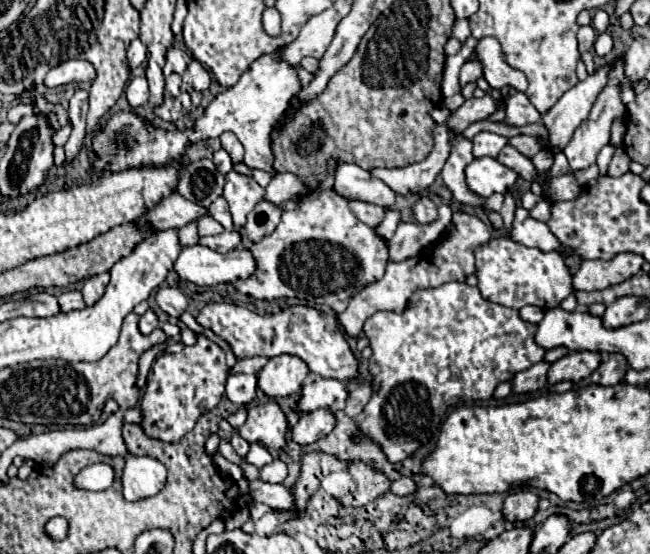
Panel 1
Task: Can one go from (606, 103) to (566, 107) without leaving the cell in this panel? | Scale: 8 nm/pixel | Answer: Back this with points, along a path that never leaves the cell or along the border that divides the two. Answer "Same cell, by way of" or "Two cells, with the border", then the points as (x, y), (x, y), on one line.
Two cells, with the border (563, 151), (573, 137), (575, 130), (581, 125), (581, 122), (584, 122), (589, 117), (599, 94), (607, 87), (610, 71), (615, 64), (613, 59)

